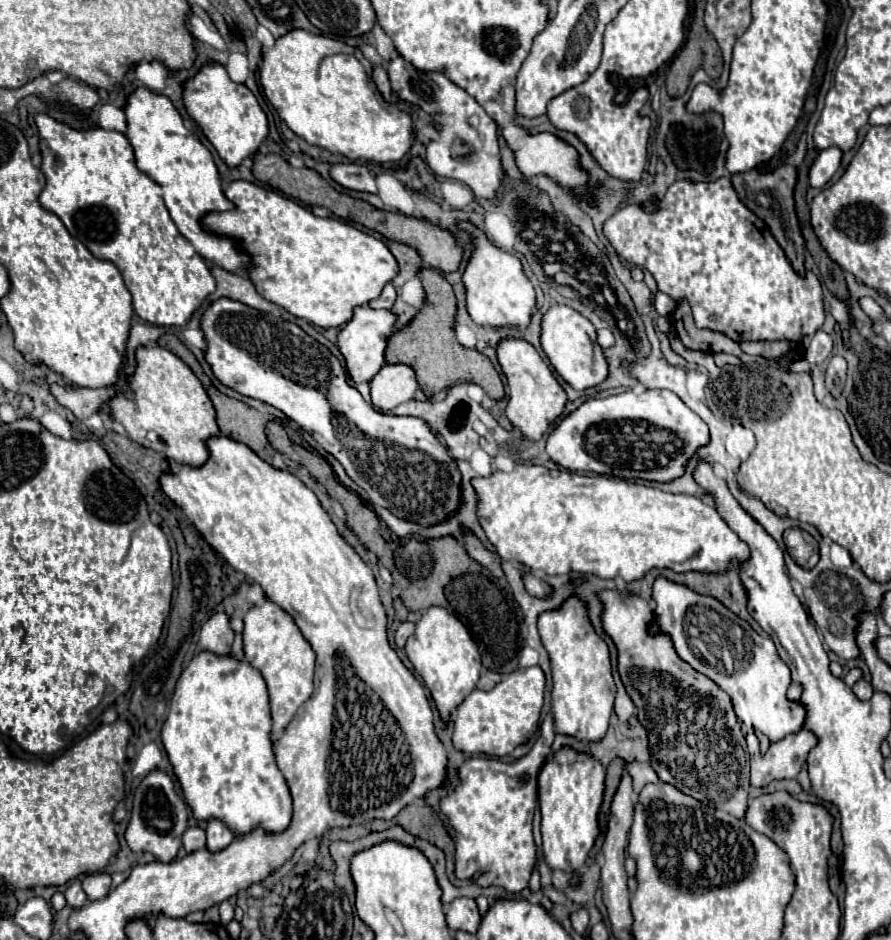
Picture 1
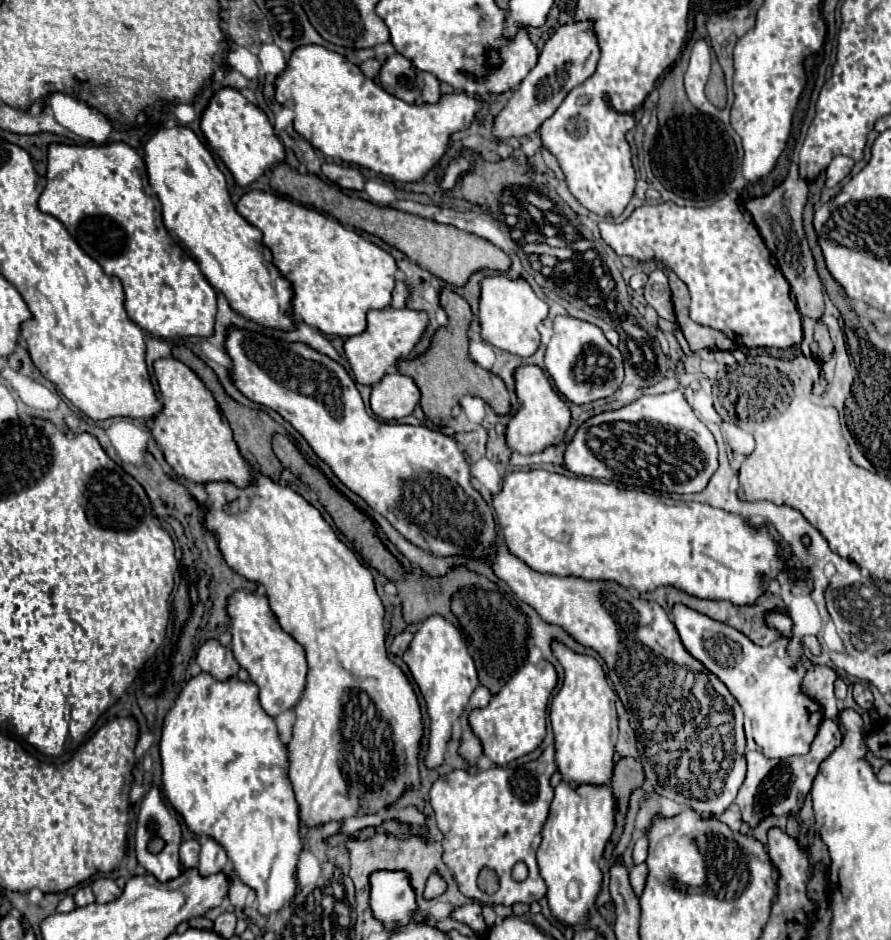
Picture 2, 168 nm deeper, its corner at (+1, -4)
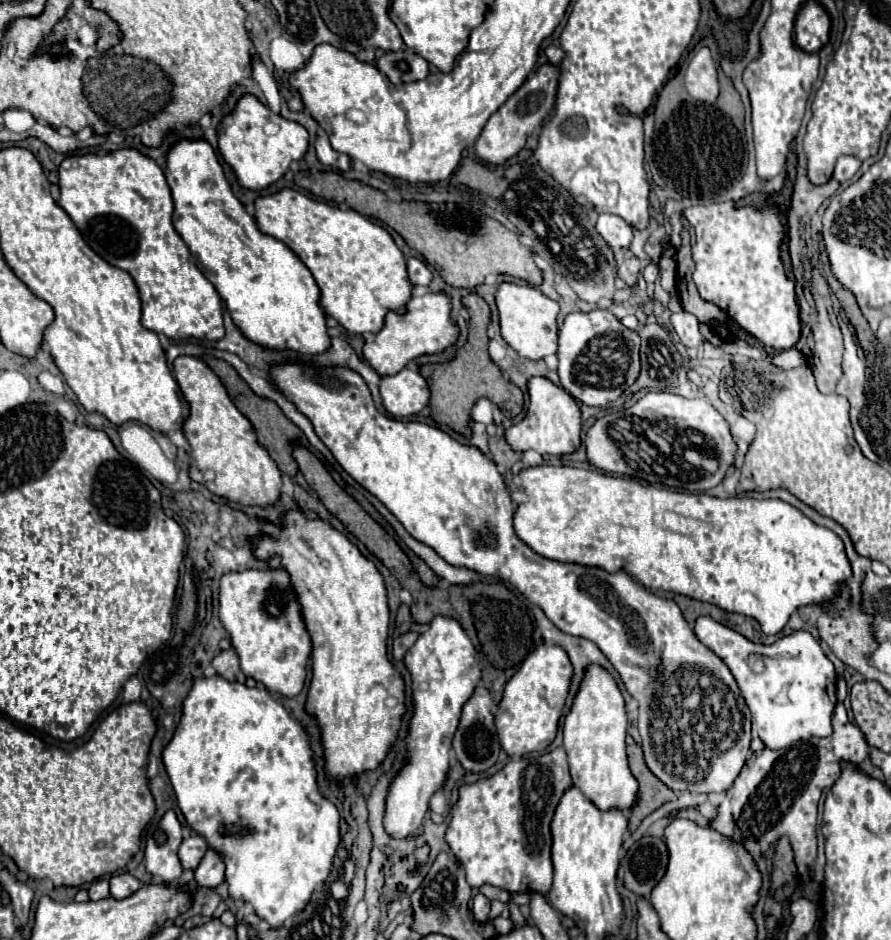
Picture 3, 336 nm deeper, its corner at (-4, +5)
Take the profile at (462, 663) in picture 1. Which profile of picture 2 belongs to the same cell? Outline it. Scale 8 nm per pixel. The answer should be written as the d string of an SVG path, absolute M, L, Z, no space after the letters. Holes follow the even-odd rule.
M434 614L422 622L422 628L414 634L414 640L410 642L408 650L404 652L404 662L408 664L416 684L420 686L420 692L426 700L428 714L430 714L430 748L426 756L426 766L436 768L442 764L452 724L466 708L474 688L478 686L478 674L472 656L468 654L466 642L462 640L462 634L458 628L454 628L452 622L446 618Z

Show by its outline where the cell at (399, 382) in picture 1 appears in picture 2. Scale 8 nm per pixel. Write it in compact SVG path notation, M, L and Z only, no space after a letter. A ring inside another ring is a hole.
M390 370L378 384L372 386L370 408L380 420L398 420L412 414L420 400L420 390L412 378Z

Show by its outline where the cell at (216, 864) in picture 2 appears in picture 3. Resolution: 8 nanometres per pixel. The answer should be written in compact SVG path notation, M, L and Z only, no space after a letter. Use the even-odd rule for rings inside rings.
M209 849L203 861L199 863L199 867L195 869L195 881L203 889L215 889L223 879L225 879L223 859L219 853Z

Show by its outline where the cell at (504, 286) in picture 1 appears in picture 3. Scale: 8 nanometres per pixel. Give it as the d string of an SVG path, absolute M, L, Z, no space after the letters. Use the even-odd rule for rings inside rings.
M501 283L497 291L497 309L503 339L525 359L541 361L543 357L557 353L557 301L545 297L537 287Z

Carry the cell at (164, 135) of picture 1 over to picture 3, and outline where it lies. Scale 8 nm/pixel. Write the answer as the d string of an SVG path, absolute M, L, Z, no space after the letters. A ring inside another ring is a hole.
M203 139L179 141L171 147L167 155L165 177L173 191L173 225L187 243L201 273L215 285L217 293L225 301L227 311L231 313L231 319L239 327L239 331L251 343L257 343L267 349L291 349L305 355L321 355L329 351L331 337L327 329L327 313L319 305L321 291L317 281L313 279L311 271L303 265L303 261L285 243L259 231L255 219L235 199L213 147Z

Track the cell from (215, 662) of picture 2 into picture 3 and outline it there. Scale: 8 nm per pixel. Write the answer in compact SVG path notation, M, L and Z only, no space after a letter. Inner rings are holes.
M233 649L221 651L215 659L213 659L213 667L217 669L217 673L227 679L227 681L237 681L237 683L245 683L245 675L239 667L239 659L237 653Z

